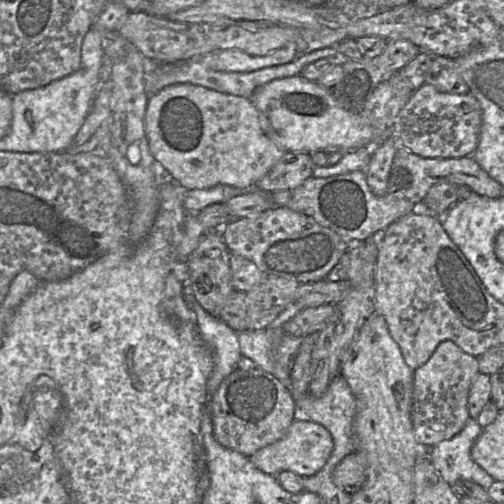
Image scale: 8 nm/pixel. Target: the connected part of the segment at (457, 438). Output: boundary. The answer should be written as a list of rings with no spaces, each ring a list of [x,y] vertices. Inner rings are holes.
[[[470,418],[455,436],[427,449],[429,461],[453,489],[459,480],[474,482],[485,490],[495,481],[471,458],[471,448],[481,430]]]

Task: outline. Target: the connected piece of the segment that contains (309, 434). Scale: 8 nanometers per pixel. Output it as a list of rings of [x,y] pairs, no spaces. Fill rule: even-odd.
[[[298,416],[294,418],[286,434],[281,439],[259,449],[249,459],[259,470],[268,475],[290,471],[302,477],[311,477],[324,467],[333,447],[332,436],[322,425],[304,416]]]

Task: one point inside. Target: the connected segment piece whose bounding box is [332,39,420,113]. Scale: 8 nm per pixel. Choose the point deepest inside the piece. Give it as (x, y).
(360, 78)

